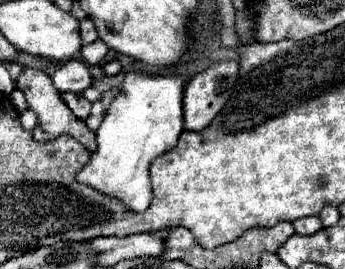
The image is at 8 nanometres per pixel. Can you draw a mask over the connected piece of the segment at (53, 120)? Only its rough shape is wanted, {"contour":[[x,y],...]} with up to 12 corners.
{"contour":[[25,68],[17,80],[37,114],[37,142],[69,134],[89,152],[95,134],[69,112],[47,74]]}

